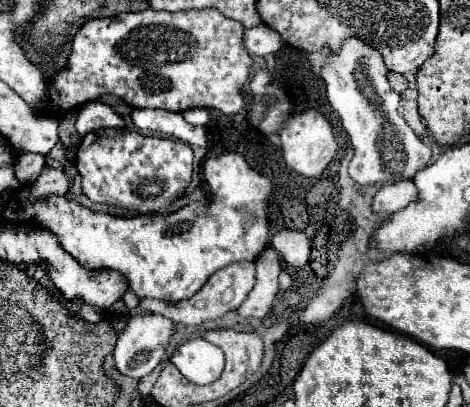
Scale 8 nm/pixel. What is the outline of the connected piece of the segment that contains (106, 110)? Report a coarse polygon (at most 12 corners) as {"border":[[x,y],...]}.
{"border":[[88,102],[78,111],[76,130],[84,137],[126,121],[108,105]]}

